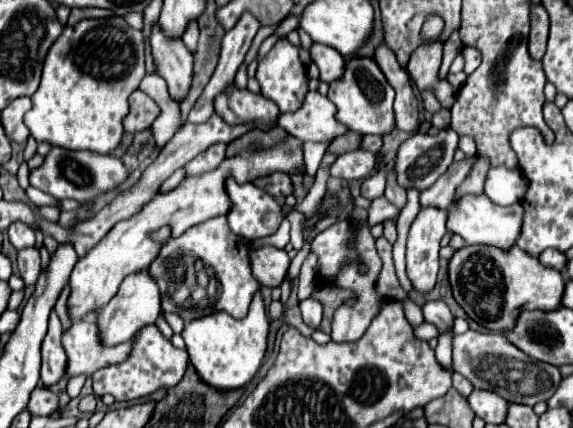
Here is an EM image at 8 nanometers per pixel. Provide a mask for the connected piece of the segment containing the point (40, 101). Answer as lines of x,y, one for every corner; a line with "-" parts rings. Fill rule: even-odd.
117,16
101,18
101,20
81,20
75,26
67,26
63,30
63,34
51,46
51,50
49,50
49,54
45,58
45,64
43,64
41,86
31,96
33,108
25,114
25,126
29,128
31,136
37,142
47,142
51,146
59,146
59,148
65,148
65,150
91,150
91,152
99,152
99,154
109,154
119,146
119,142
123,138
123,118
129,114
129,102
127,100
129,100
129,94
139,88
139,82
141,82
143,76
145,76
145,56
143,56
143,34
139,30
131,28
123,18
117,18

